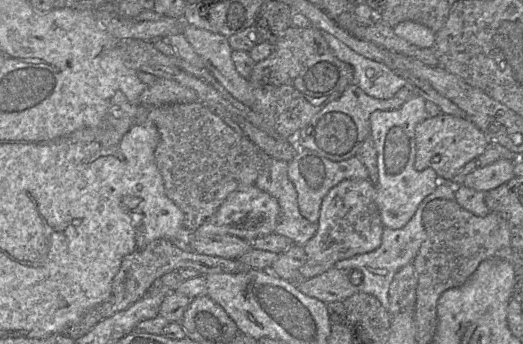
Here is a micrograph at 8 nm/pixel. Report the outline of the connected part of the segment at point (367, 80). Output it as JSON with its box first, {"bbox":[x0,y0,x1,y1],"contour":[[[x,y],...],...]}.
{"bbox":[322,32,407,99],"contour":[[[322,32],[323,37],[328,43],[334,55],[341,61],[350,64],[354,70],[353,84],[361,88],[367,95],[376,99],[390,99],[402,87],[407,85],[407,82],[402,77],[398,76],[393,70],[385,64],[370,60],[352,50],[345,43],[338,40],[335,36]]]}

